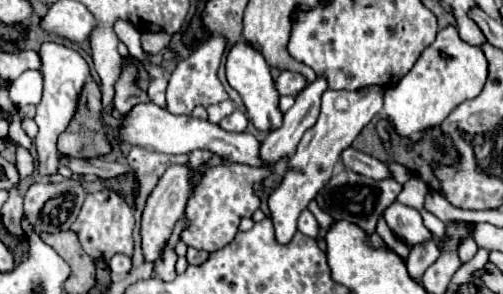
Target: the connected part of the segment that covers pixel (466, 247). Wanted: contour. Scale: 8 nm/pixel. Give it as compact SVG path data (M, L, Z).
M467 238L465 242L461 242L461 246L459 246L459 256L461 256L463 262L469 262L475 254L477 254L477 244L475 244L473 238Z

